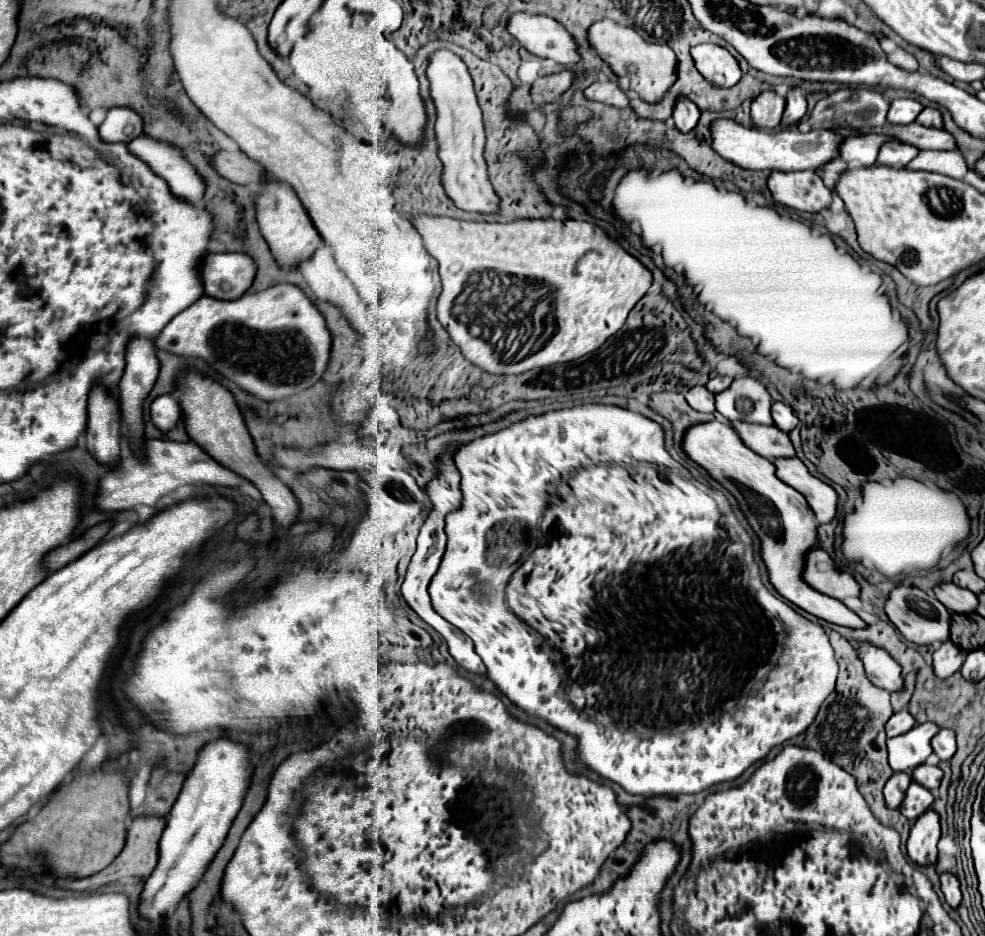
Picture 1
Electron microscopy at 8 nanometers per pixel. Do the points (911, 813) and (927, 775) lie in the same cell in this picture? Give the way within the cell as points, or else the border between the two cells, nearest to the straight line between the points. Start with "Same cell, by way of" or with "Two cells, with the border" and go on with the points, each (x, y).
Two cells, with the border (912, 781), (918, 782), (919, 784), (926, 786), (930, 791), (935, 792)

